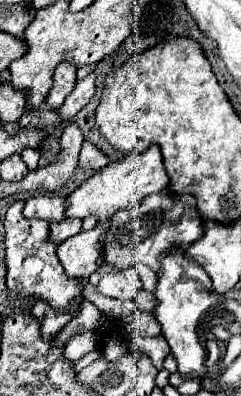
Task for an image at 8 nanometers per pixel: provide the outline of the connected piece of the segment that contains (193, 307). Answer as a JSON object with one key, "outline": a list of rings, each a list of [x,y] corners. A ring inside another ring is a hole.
{"outline":[[[177,249],[161,259],[161,275],[155,297],[159,305],[155,309],[155,319],[161,323],[161,335],[167,339],[171,353],[177,359],[181,375],[203,375],[205,369],[205,349],[199,341],[197,327],[209,317],[209,309],[219,305],[219,295],[211,291],[209,275],[199,269],[197,263],[185,257],[183,249]]]}

